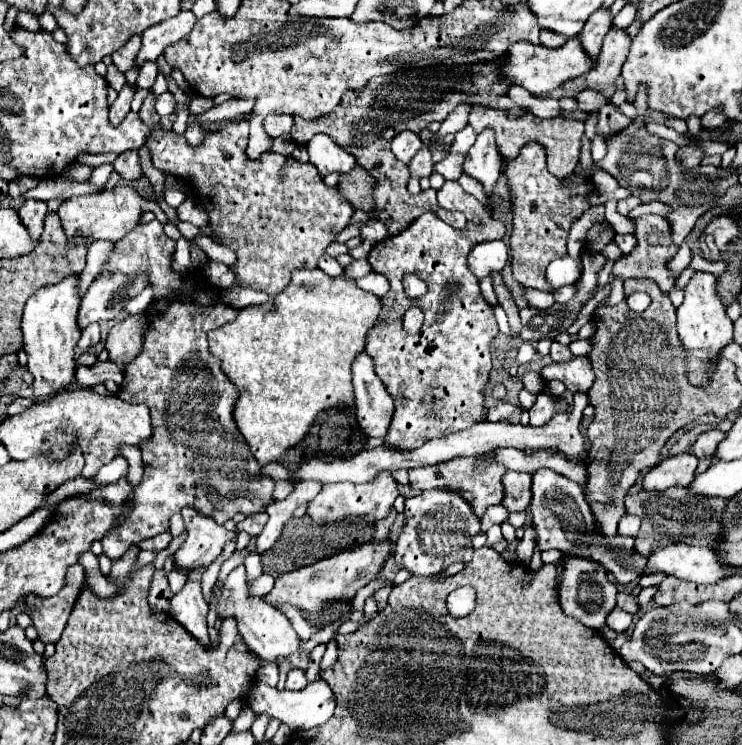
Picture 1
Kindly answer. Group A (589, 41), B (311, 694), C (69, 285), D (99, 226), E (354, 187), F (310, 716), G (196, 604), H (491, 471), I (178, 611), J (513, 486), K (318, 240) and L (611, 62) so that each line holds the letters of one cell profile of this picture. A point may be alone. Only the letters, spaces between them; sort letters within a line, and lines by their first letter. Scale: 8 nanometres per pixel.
A
B F
C
D
E
G I
H
J
K
L

